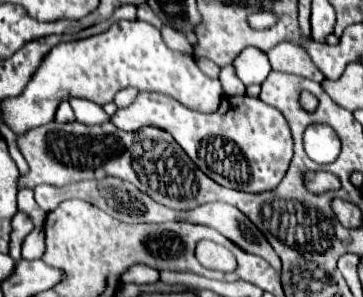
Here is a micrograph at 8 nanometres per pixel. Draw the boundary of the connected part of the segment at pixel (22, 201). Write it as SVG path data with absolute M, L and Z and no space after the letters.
M24 188L17 194L17 208L19 211L26 212L34 222L34 229L42 229L47 214L42 211L34 200L34 191Z

